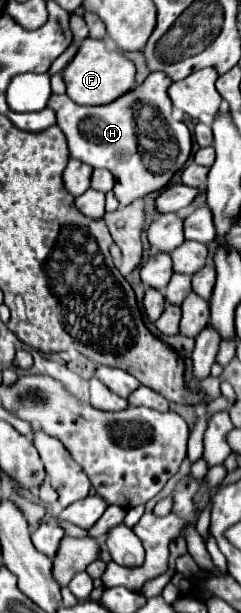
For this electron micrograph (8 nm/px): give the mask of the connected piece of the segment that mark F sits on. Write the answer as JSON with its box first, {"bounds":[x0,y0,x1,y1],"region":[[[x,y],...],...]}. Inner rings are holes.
{"bounds":[62,38,136,106],"region":[[[86,38],[80,44],[76,56],[64,68],[62,78],[66,84],[66,94],[72,102],[84,104],[84,106],[86,104],[96,106],[96,104],[108,104],[118,96],[126,94],[128,90],[132,90],[136,84],[134,74],[136,74],[136,68],[132,60],[128,60],[124,54],[118,54],[116,50],[110,50],[104,40]]]}

